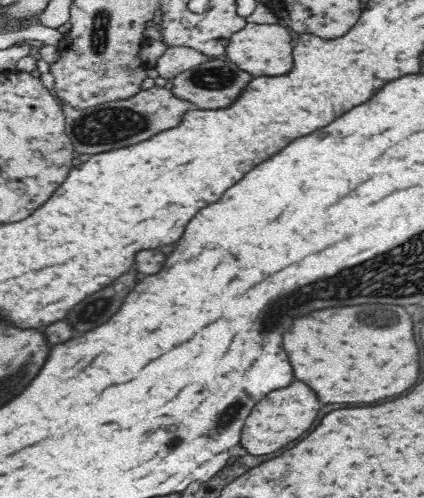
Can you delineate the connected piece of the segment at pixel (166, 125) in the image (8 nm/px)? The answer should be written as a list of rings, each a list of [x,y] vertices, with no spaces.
[[[152,87],[124,100],[102,102],[87,109],[76,109],[63,104],[65,133],[70,137],[73,150],[80,154],[98,154],[124,148],[132,143],[152,138],[163,130],[178,126],[182,115],[196,109],[194,104],[178,98],[165,87]]]

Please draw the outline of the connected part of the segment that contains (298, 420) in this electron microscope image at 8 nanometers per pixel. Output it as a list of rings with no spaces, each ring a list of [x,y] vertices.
[[[292,382],[284,390],[276,390],[268,396],[264,396],[252,408],[252,412],[250,412],[250,416],[246,418],[246,424],[244,424],[242,446],[254,456],[272,454],[272,452],[284,448],[286,444],[298,440],[302,434],[306,434],[314,426],[318,410],[320,410],[320,402],[318,402],[316,394],[306,384]]]

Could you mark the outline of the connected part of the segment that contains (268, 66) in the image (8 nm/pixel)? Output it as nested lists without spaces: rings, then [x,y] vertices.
[[[249,22],[242,30],[235,32],[225,48],[226,58],[238,65],[240,71],[253,77],[280,76],[290,72],[293,66],[292,36],[285,26],[275,24],[256,24]]]

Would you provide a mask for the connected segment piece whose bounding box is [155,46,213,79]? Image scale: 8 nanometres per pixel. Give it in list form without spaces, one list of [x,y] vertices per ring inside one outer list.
[[[170,46],[157,58],[155,69],[162,78],[173,79],[181,72],[208,62],[212,58],[188,46]]]

